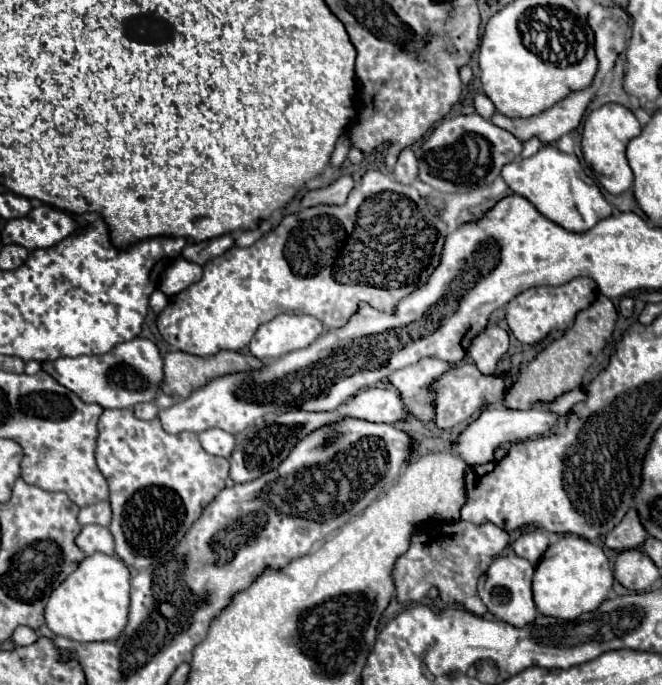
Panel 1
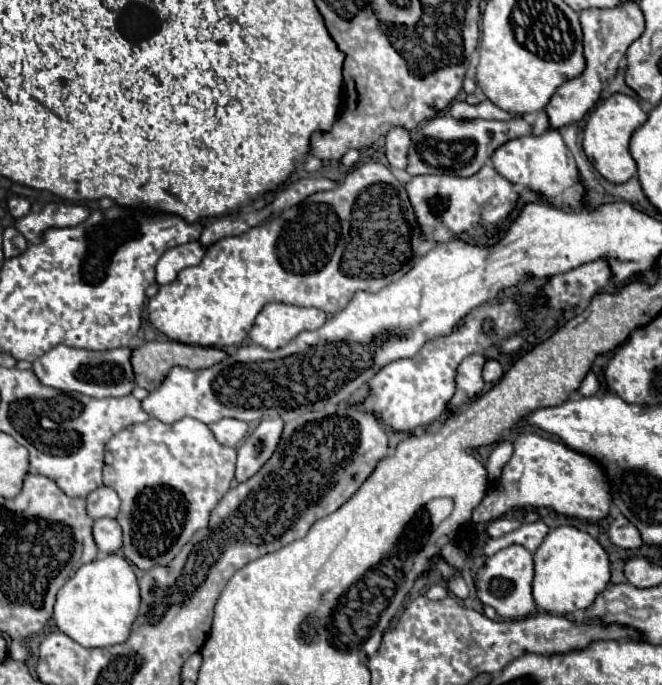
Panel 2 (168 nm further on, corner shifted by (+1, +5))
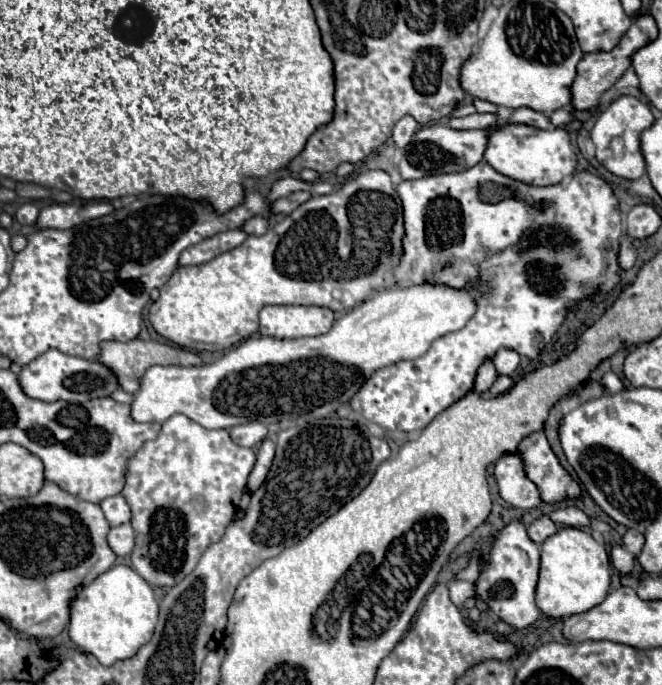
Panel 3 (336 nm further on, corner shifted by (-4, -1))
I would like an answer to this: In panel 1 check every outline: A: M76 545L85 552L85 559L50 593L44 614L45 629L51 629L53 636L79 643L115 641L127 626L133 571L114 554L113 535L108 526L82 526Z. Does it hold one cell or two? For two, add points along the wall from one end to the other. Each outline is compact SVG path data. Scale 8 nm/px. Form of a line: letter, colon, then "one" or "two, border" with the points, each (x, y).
A: two, border (114, 554), (94, 552), (86, 556)

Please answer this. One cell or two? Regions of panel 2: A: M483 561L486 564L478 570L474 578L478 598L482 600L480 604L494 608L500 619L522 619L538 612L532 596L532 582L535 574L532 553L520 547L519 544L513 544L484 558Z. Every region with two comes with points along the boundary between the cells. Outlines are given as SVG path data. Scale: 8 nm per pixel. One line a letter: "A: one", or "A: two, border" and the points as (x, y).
A: one

